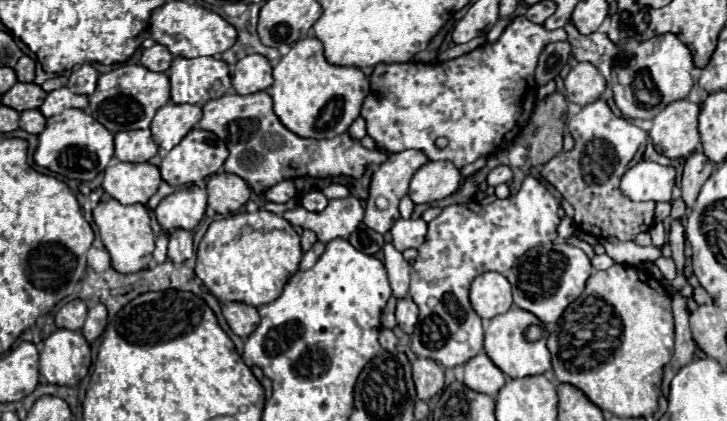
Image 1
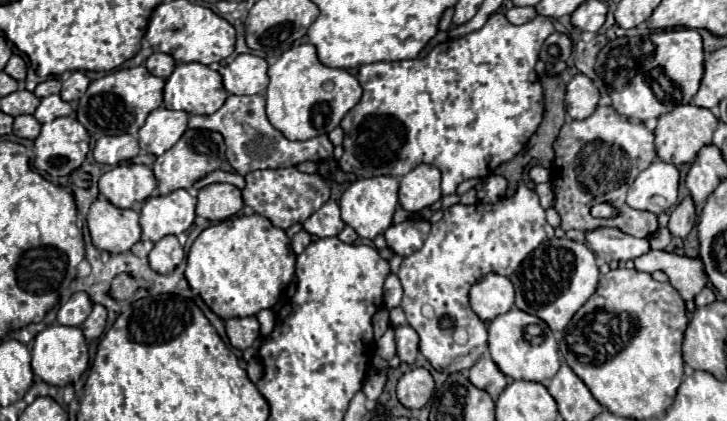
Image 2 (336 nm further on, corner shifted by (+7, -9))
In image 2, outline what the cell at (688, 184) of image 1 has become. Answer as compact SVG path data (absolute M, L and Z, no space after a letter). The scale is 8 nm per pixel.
M685 197L673 211L671 211L671 219L669 219L669 233L673 237L685 239L689 235L689 231L695 225L695 203L691 197Z

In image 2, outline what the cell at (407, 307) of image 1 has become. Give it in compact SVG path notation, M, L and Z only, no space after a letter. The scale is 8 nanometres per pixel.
M395 327L395 341L397 341L397 357L407 363L413 365L419 353L419 335L417 331L413 331L413 327Z

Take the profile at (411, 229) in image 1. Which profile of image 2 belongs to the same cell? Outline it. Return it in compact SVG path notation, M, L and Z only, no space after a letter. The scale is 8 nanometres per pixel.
M407 219L399 225L393 225L385 231L385 239L387 239L387 247L401 255L401 257L407 257L407 255L413 255L417 249L421 249L423 241L427 239L429 235L429 229L431 229L431 223L429 221L423 221L423 219Z

